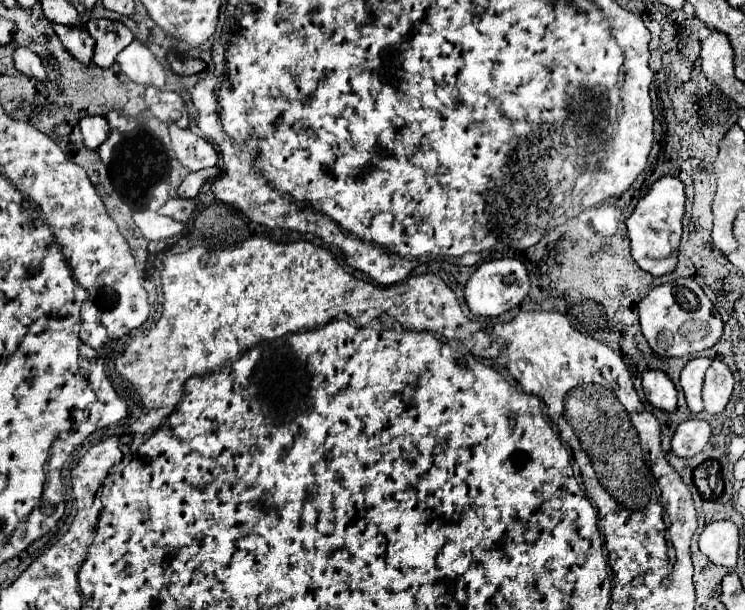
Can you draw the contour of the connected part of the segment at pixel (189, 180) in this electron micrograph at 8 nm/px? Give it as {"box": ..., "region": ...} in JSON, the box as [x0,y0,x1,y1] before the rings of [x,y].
{"box":[177,166,219,198],"region":[[[213,166],[213,168],[203,168],[203,170],[197,170],[197,172],[189,172],[185,176],[185,180],[181,182],[181,186],[177,188],[177,194],[179,198],[195,198],[199,188],[203,186],[203,182],[207,182],[209,178],[215,178],[219,176],[219,168]]]}

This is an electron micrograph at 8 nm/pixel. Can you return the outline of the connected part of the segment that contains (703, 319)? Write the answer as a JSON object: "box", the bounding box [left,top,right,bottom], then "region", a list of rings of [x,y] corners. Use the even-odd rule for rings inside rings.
{"box":[639,278,723,358],"region":[[[677,278],[667,284],[655,286],[639,302],[639,322],[641,332],[653,352],[671,358],[691,356],[705,348],[711,348],[723,334],[723,322],[717,308],[693,278]]]}

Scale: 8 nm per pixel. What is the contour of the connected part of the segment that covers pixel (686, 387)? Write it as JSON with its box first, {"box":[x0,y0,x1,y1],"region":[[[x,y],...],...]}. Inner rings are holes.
{"box":[681,358,711,412],"region":[[[691,358],[685,368],[681,370],[681,388],[685,392],[685,400],[691,412],[701,412],[703,410],[703,400],[701,400],[701,388],[703,388],[703,376],[707,368],[711,366],[711,358]]]}

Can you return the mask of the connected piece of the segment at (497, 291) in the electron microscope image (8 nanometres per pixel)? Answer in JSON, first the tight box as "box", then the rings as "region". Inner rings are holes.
{"box":[465,258,529,318],"region":[[[497,258],[481,264],[465,284],[465,302],[475,316],[497,318],[503,312],[517,308],[529,292],[529,276],[523,262],[515,258]]]}

